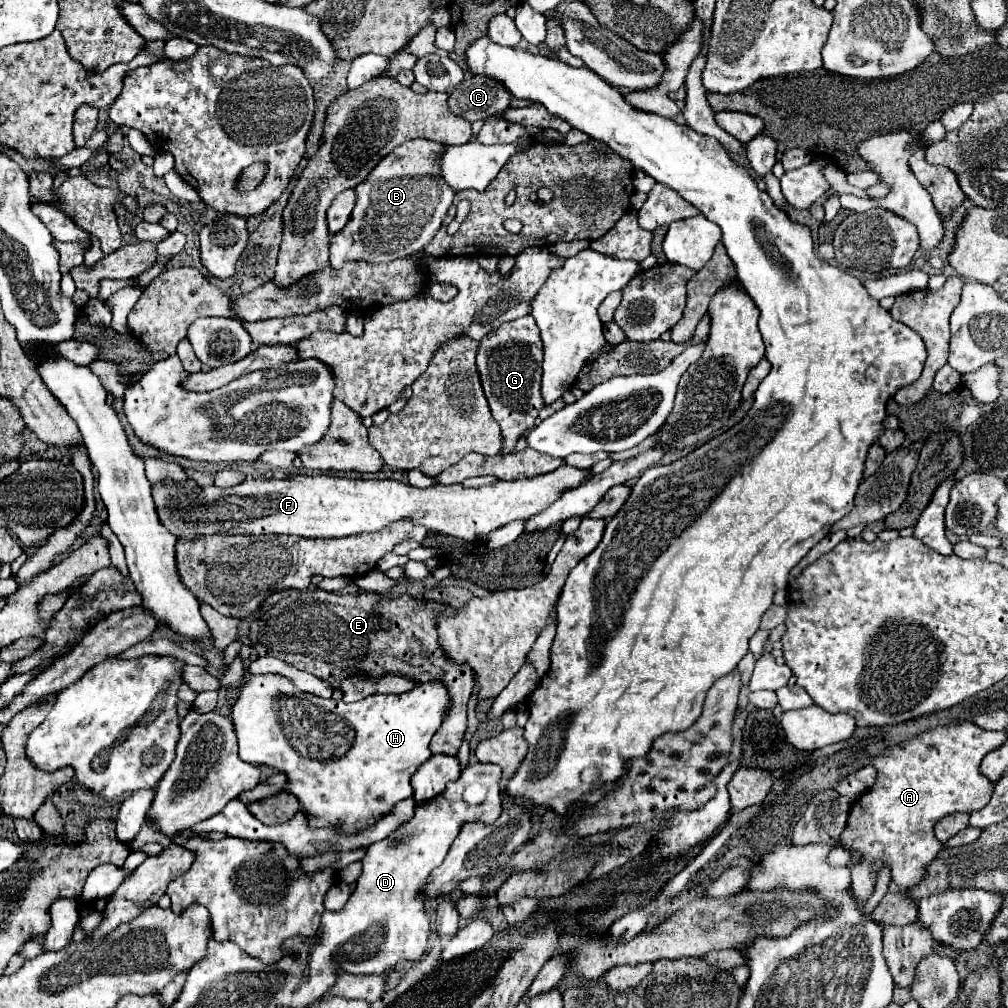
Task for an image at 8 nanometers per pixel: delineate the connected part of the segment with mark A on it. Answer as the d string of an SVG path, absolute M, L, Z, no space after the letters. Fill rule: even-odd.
M962 722L962 724L950 724L950 726L942 726L942 728L924 732L922 736L918 736L918 740L910 740L898 748L892 748L888 754L878 756L878 760L874 760L874 768L878 770L876 784L872 786L872 790L868 790L862 798L858 798L852 804L848 824L838 842L838 846L846 848L846 850L856 850L862 856L862 860L856 866L852 866L852 894L858 900L866 900L874 892L876 876L870 874L870 870L868 870L870 864L874 864L878 870L884 864L890 866L892 880L898 884L898 888L902 892L906 892L910 886L918 884L928 862L934 860L934 856L942 848L942 844L934 836L934 824L954 812L972 814L990 802L994 784L980 772L980 762L990 750L998 748L1004 740L1006 740L1006 732L1002 732L1002 730L988 732L988 730L978 728L972 722Z

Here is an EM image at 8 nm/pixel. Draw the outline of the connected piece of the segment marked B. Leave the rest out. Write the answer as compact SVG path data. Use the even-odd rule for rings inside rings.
M408 140L390 152L386 160L380 160L366 184L358 184L358 204L348 224L330 242L330 266L334 270L352 260L380 264L404 258L422 250L434 238L454 200L450 188L442 184L438 168L434 168L434 152L438 148L442 144L432 140Z

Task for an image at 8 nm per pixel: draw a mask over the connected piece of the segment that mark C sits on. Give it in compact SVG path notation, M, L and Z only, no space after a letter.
M468 76L448 96L448 106L468 122L486 120L510 108L512 94L490 76Z

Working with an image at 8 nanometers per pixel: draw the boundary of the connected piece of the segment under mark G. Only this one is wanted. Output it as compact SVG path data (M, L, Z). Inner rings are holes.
M532 316L518 318L514 322L500 324L494 334L488 334L476 354L476 366L480 372L484 394L490 402L490 410L494 420L502 428L504 450L502 454L510 454L518 442L518 438L534 426L538 412L542 410L542 340L538 326Z

